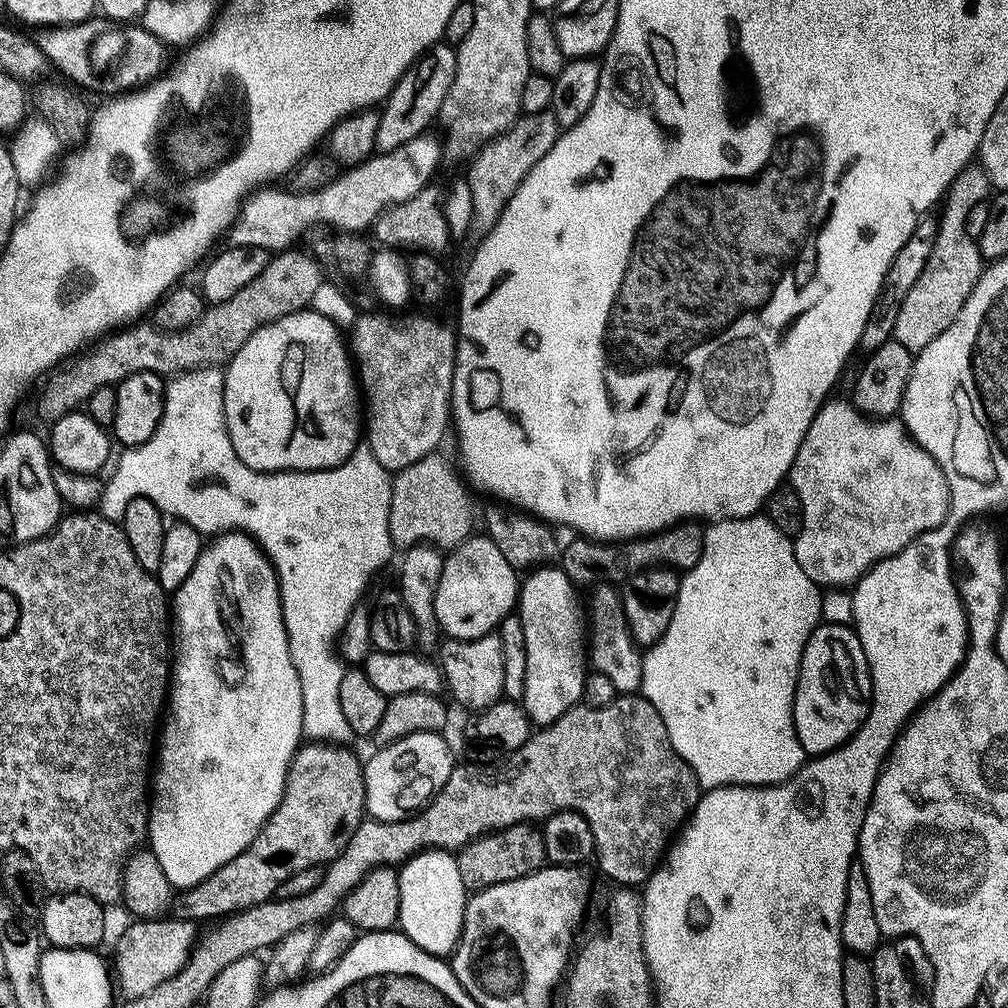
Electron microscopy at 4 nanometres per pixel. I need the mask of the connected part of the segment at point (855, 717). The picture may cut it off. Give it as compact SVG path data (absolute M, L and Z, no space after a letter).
M817 624L804 647L800 673L796 679L796 693L792 699L794 730L798 734L798 742L802 742L805 753L815 758L842 747L864 725L871 705L872 679L868 673L862 642L856 637L855 631L847 624Z

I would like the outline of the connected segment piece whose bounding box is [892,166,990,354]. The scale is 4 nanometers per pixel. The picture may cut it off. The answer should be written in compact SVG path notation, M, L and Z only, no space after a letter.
M969 166L959 172L950 181L946 195L943 197L944 209L938 212L940 225L934 238L934 250L930 250L930 258L926 262L926 270L914 282L910 294L902 302L902 310L898 310L898 322L894 322L893 340L902 342L906 350L914 354L930 346L942 330L946 330L958 318L966 298L974 290L980 273L986 267L986 261L980 255L980 245L966 230L966 218L974 206L985 203L990 196L988 175L979 166Z

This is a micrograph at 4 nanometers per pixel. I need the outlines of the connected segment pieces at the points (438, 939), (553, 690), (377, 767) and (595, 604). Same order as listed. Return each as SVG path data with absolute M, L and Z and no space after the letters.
M430 848L413 856L410 860L405 860L398 875L400 877L399 931L408 936L410 942L414 942L432 956L444 958L455 952L456 944L460 941L460 931L464 925L466 903L466 889L462 882L462 874L458 874L456 856L448 850Z
M560 566L535 567L524 577L518 588L518 615L526 638L526 690L522 703L533 725L547 726L584 699L586 612L580 609L577 586Z
M411 732L408 736L393 739L393 744L380 748L369 760L363 761L364 770L364 806L367 815L374 820L394 822L415 816L424 805L431 802L432 797L443 788L450 778L454 767L452 752L448 749L445 737L438 732Z
M597 583L596 588L592 592L592 612L590 608L590 664L593 669L602 674L606 674L606 678L610 678L610 682L614 682L617 693L620 694L636 694L641 691L644 682L644 658L641 649L638 647L635 638L630 634L628 623L626 622L626 614L624 613L624 601L619 591L615 592L608 584Z

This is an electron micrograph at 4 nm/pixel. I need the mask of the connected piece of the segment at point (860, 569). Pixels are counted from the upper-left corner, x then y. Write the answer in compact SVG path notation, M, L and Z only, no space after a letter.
M829 399L818 410L814 422L810 422L810 430L806 430L806 438L802 442L802 446L798 446L798 454L794 458L790 473L790 487L796 491L802 502L802 526L794 537L798 566L802 566L802 570L806 570L806 578L810 578L817 586L823 586L828 590L855 585L856 581L869 568L873 568L879 560L885 560L898 554L906 546L910 546L910 542L914 542L922 534L926 534L944 523L950 515L952 506L952 491L948 485L946 474L938 466L938 462L934 462L931 454L913 440L912 435L908 433L908 429L899 419L866 416L856 409L855 404L847 399L844 400Z

